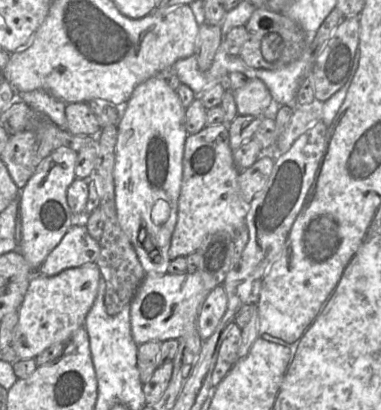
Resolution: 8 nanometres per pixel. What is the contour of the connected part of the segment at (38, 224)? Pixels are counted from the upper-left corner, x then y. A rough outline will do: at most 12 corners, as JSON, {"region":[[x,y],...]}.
{"region":[[53,150],[19,190],[17,251],[39,269],[72,225],[77,152]]}

